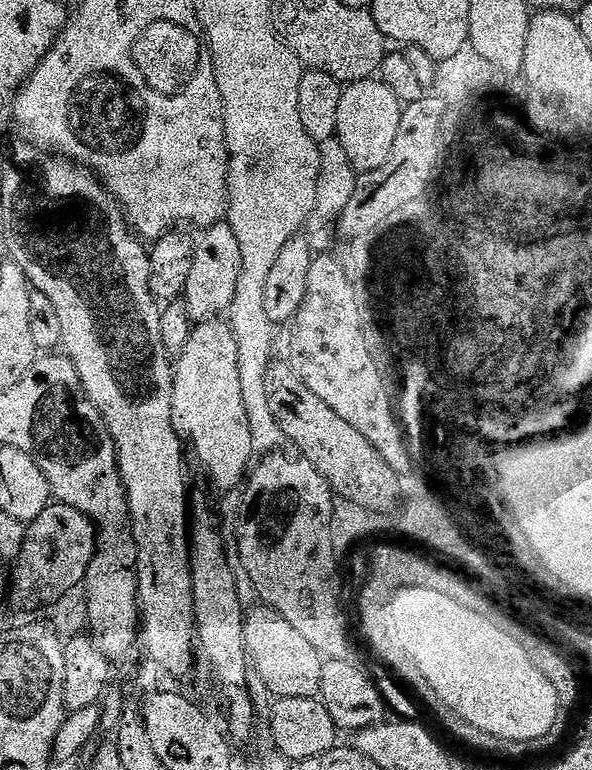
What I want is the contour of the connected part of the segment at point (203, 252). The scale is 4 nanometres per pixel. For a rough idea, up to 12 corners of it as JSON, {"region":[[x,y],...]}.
{"region":[[231,224],[199,233],[183,302],[193,322],[234,302],[242,246]]}

